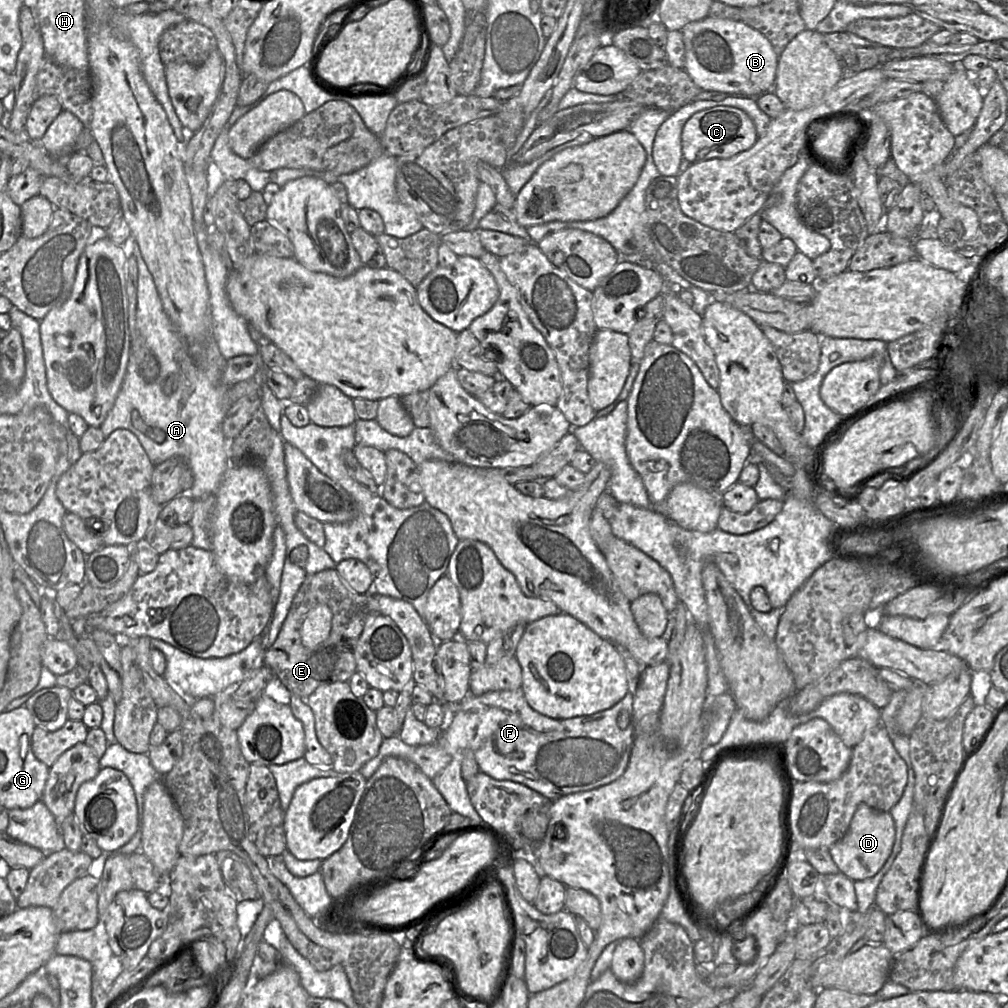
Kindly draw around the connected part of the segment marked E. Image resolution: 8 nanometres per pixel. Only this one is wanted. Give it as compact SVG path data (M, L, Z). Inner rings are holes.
M336 568L321 571L308 577L293 599L288 615L276 641L264 651L264 665L268 666L292 694L308 698L318 687L334 682L349 682L357 672L355 648L367 621L378 613L378 602L372 593L358 594L352 591L341 579ZM318 605L327 605L332 612L332 627L329 637L315 649L304 647L301 641L302 625L308 613Z

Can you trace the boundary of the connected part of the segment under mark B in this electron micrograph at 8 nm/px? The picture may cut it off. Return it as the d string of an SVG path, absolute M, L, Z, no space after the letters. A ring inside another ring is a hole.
M706 17L688 23L681 32L685 45L685 71L702 90L749 97L772 91L779 55L759 31L742 21Z

